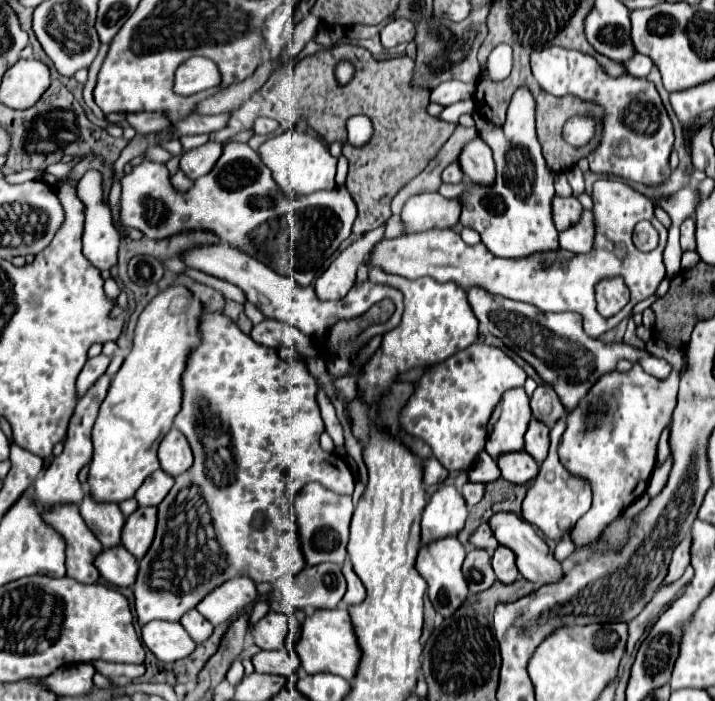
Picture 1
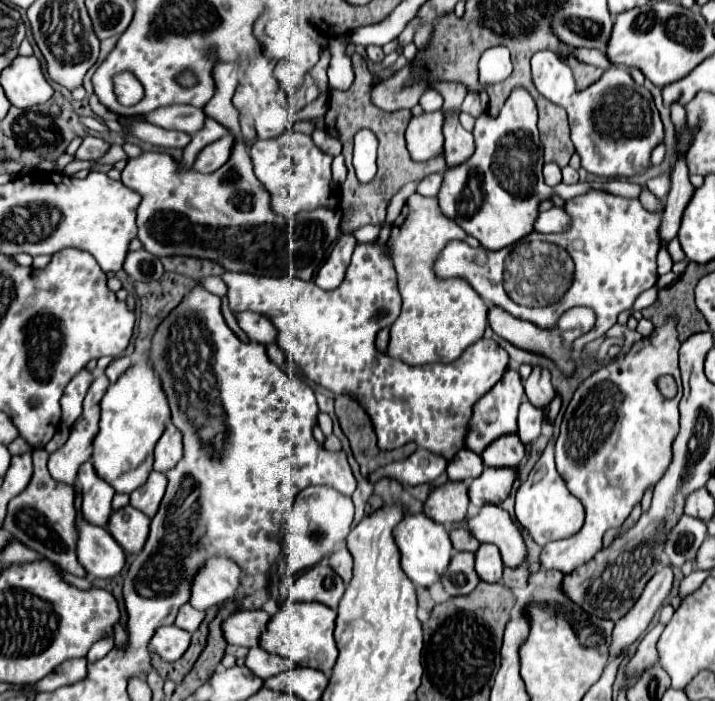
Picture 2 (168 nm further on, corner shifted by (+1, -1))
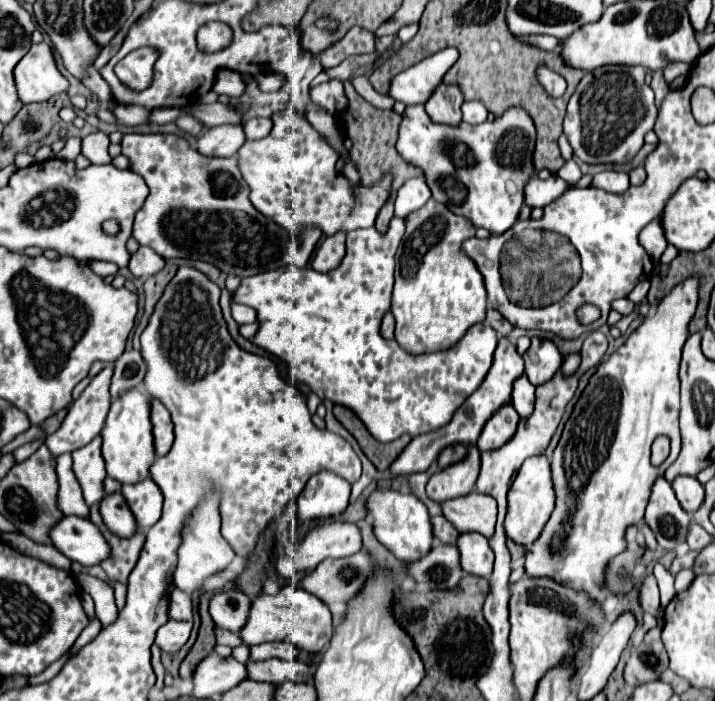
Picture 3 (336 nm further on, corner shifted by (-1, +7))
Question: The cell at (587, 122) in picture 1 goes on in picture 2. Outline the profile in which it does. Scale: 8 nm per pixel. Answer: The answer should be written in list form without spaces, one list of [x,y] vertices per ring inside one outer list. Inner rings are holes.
[[[540,51],[532,57],[532,81],[540,95],[546,97],[546,71],[552,71],[558,79],[556,91],[552,91],[552,101],[562,105],[570,121],[570,139],[580,155],[580,165],[602,177],[632,177],[644,173],[650,165],[652,149],[662,143],[664,127],[660,115],[654,109],[652,95],[644,87],[636,85],[624,67],[610,67],[604,75],[584,91],[576,91],[574,79],[568,67],[552,69],[552,59],[560,59],[550,51]]]

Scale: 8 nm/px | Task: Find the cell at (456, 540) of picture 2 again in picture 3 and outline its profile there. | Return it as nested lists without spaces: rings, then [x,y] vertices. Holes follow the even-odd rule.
[[[444,515],[432,517],[432,527],[434,527],[434,531],[436,531],[436,537],[438,537],[442,543],[456,543],[458,537],[460,537],[460,531],[458,531]]]

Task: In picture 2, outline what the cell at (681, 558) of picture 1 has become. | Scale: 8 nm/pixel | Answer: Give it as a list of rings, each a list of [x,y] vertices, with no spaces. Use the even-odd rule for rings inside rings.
[[[662,567],[644,587],[640,599],[634,607],[614,623],[612,631],[612,645],[610,645],[610,659],[620,657],[628,647],[648,629],[654,613],[662,607],[666,597],[672,589],[672,569]]]

